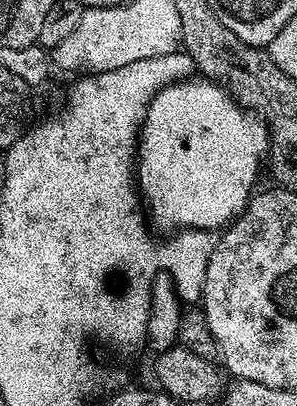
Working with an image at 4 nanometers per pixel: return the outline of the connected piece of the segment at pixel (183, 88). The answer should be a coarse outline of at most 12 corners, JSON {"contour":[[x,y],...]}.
{"contour":[[223,85],[148,105],[134,181],[172,231],[220,231],[268,126]]}

